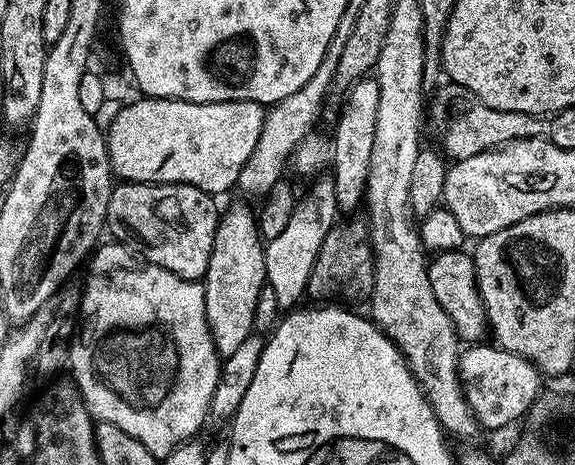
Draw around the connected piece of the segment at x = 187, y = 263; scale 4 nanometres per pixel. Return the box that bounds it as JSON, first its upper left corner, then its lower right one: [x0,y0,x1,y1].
[107,183,221,280]

